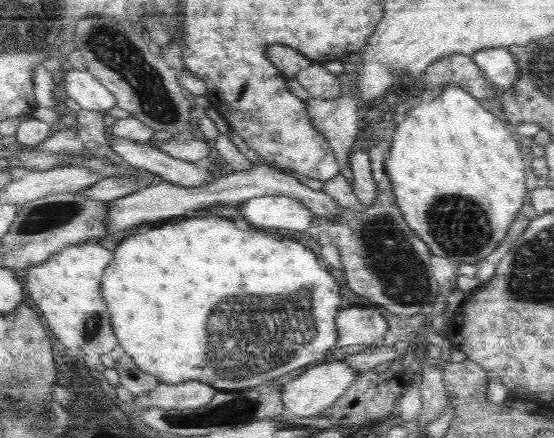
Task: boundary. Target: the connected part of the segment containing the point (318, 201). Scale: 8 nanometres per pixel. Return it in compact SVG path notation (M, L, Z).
M253 164L250 170L242 170L242 172L229 170L227 173L218 176L212 183L204 184L204 186L184 188L164 181L141 188L139 191L128 194L128 196L108 201L110 210L106 214L106 229L108 229L108 232L126 230L132 228L132 226L152 223L152 220L180 216L187 210L198 210L198 208L206 208L206 206L216 204L237 206L237 204L250 200L250 198L266 195L294 197L304 202L316 216L323 216L326 220L332 220L332 218L342 214L342 211L338 209L340 204L324 191L310 189L296 178L287 176L280 171L269 168L269 166Z

